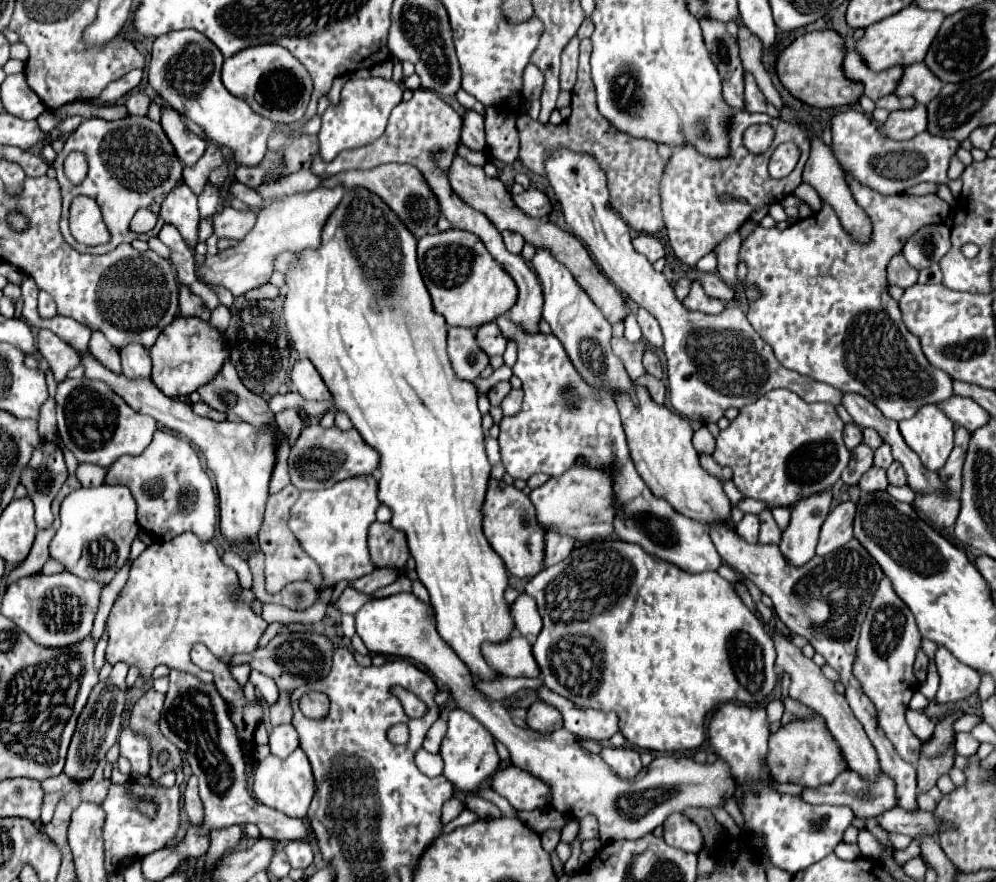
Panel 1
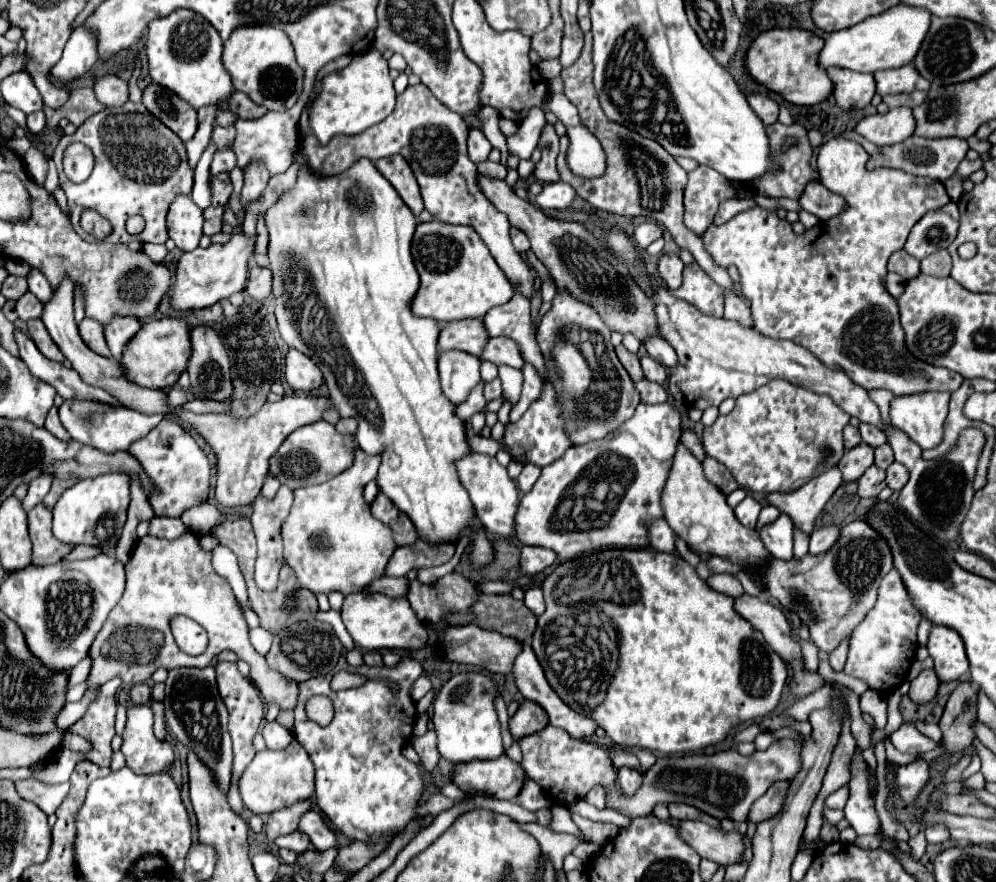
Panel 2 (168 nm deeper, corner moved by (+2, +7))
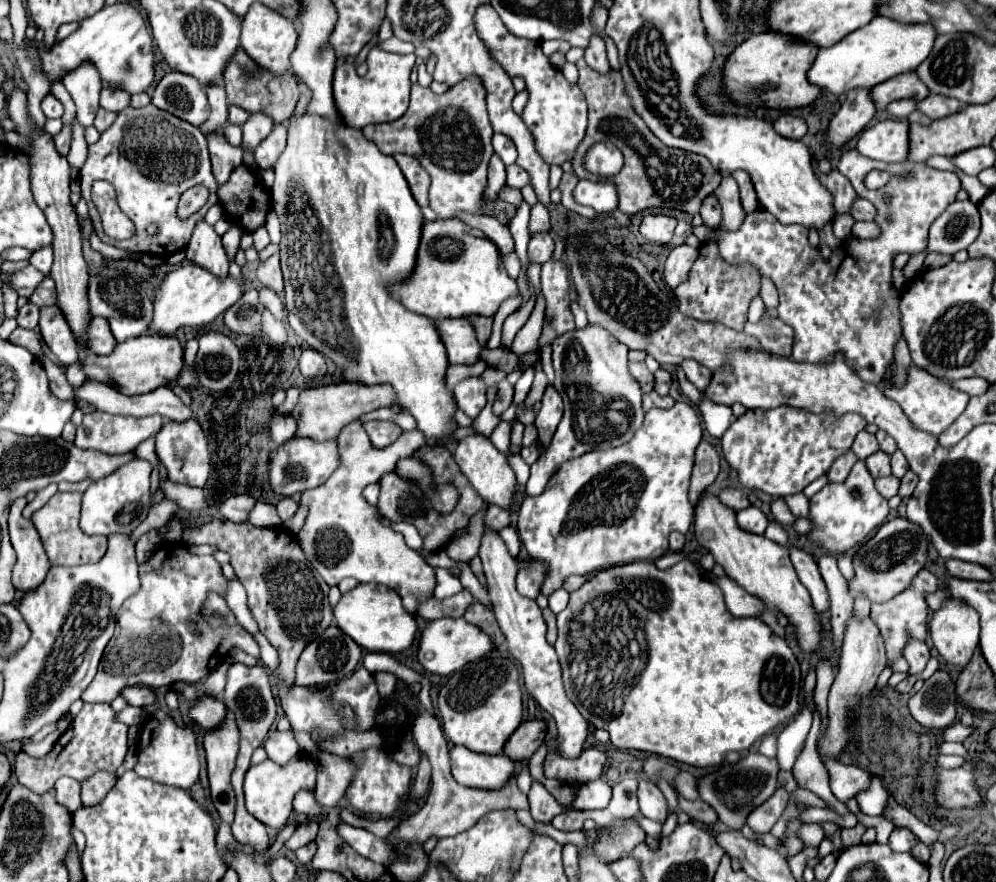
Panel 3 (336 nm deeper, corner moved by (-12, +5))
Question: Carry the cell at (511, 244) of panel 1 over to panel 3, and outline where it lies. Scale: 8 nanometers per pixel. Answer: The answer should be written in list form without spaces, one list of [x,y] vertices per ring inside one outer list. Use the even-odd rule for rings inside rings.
[[[536,232],[530,236],[530,244],[528,244],[528,260],[530,262],[544,264],[550,260],[552,252],[554,252],[554,240],[548,232]]]

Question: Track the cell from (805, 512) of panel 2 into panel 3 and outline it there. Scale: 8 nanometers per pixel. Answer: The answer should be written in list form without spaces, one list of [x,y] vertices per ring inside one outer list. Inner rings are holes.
[[[848,452],[848,454],[842,454],[842,458],[838,458],[834,464],[832,464],[832,468],[828,470],[828,482],[832,482],[832,484],[840,484],[840,482],[844,482],[846,478],[848,478],[848,474],[852,472],[852,468],[854,468],[854,464],[858,462],[858,456],[854,454],[854,452]]]

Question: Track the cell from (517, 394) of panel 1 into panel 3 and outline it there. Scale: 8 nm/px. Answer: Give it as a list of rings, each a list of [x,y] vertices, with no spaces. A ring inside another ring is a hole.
[[[548,386],[542,400],[540,400],[540,410],[536,414],[536,428],[538,428],[538,450],[544,452],[550,444],[552,434],[556,432],[556,426],[562,418],[562,398],[556,392],[554,386]]]

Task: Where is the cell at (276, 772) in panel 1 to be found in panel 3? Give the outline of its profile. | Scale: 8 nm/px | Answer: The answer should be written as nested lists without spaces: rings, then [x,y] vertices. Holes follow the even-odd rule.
[[[298,752],[290,762],[286,762],[284,766],[272,762],[272,760],[264,760],[256,766],[252,766],[246,772],[246,780],[244,780],[244,794],[246,794],[246,808],[248,812],[258,818],[264,826],[270,828],[278,828],[282,830],[290,818],[292,812],[292,800],[294,796],[304,788],[304,790],[314,790],[316,786],[316,762],[304,754]]]

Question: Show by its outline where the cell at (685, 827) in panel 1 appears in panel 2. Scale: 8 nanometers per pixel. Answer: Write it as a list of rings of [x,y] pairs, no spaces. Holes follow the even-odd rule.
[[[698,820],[678,822],[680,836],[702,856],[720,866],[744,862],[744,836],[738,830],[726,832]]]

